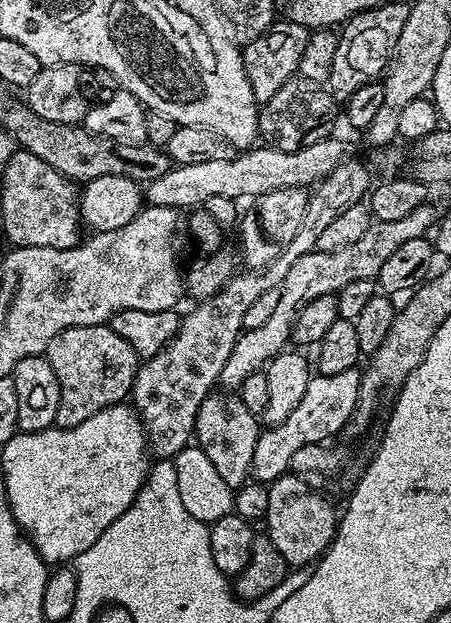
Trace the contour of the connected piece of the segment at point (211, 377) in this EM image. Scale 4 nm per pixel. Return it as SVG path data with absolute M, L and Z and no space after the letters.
M342 160L335 171L317 182L309 193L307 211L303 215L299 231L295 231L295 239L287 243L287 247L282 249L274 261L268 261L264 269L238 272L208 301L194 304L194 309L181 317L181 325L167 345L154 357L138 364L133 380L131 405L141 418L147 448L154 458L176 458L176 453L191 441L197 427L199 407L205 396L214 392L215 386L220 382L223 363L227 363L231 347L235 347L238 335L243 332L241 320L243 315L247 315L247 307L251 307L251 303L255 303L255 299L259 299L259 295L269 289L280 290L295 259L312 253L317 248L319 235L323 235L323 230L339 215L343 215L347 207L358 204L370 192L368 167L361 161L349 160Z

